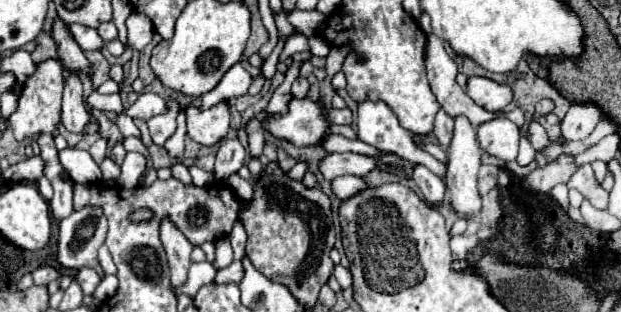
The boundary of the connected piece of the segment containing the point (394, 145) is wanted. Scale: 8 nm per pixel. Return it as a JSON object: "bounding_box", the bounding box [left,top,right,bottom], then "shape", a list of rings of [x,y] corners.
{"bounding_box":[357,101,445,177],"shape":[[[363,101],[363,103],[359,103],[359,109],[357,109],[357,127],[359,127],[359,129],[357,129],[357,137],[359,137],[361,141],[365,141],[365,143],[369,143],[369,145],[373,145],[373,147],[377,147],[377,149],[381,149],[381,151],[395,153],[395,155],[399,155],[399,157],[403,157],[403,159],[407,159],[407,161],[425,165],[425,167],[427,167],[429,171],[433,171],[435,175],[443,177],[445,165],[439,163],[435,157],[431,157],[427,151],[419,149],[419,147],[413,143],[413,135],[399,125],[395,113],[393,113],[385,103],[381,103],[381,101]]]}

